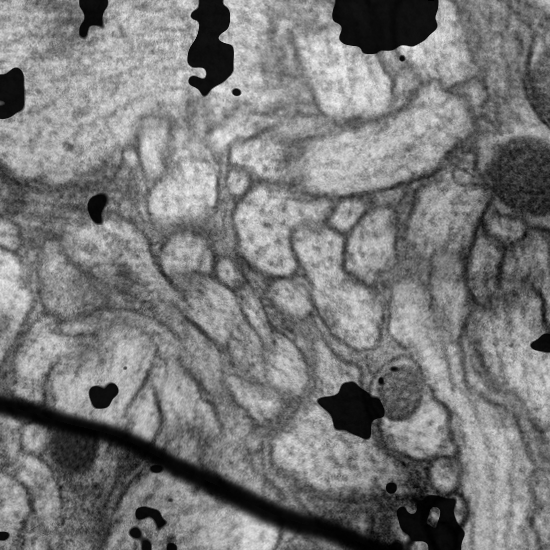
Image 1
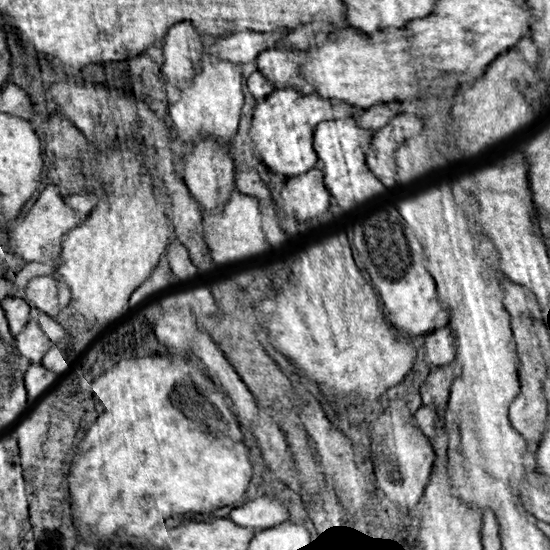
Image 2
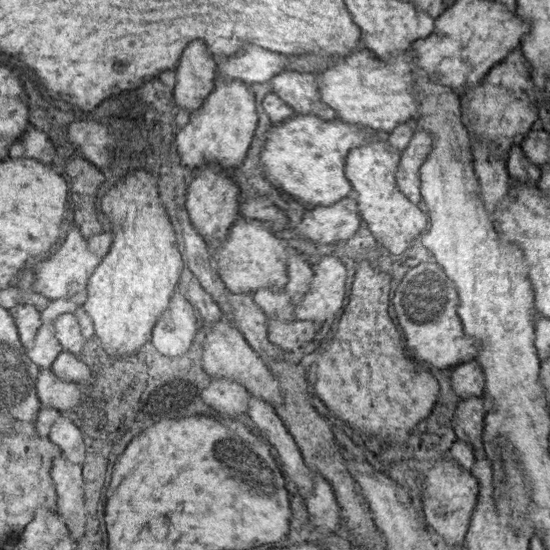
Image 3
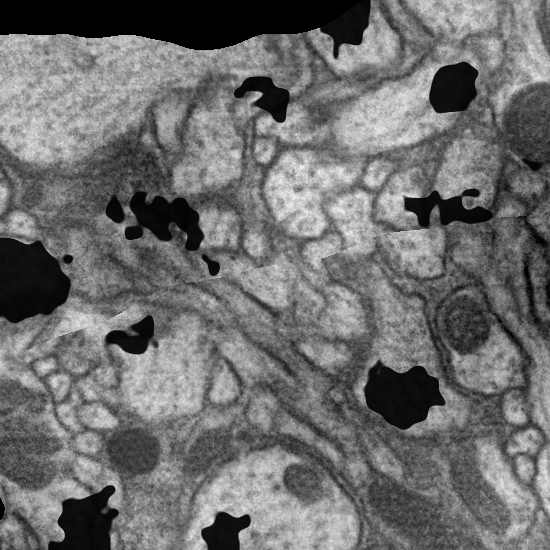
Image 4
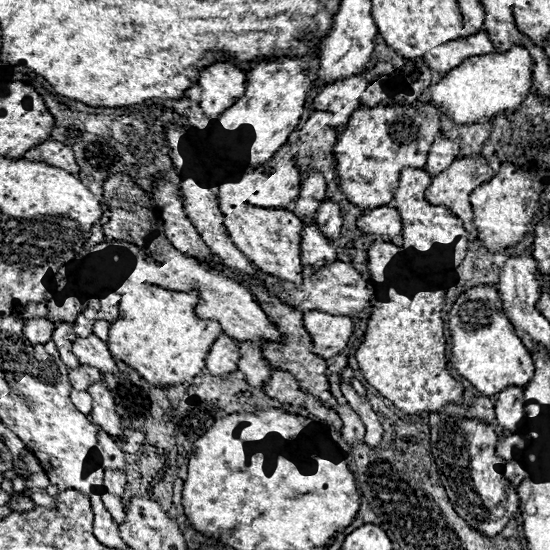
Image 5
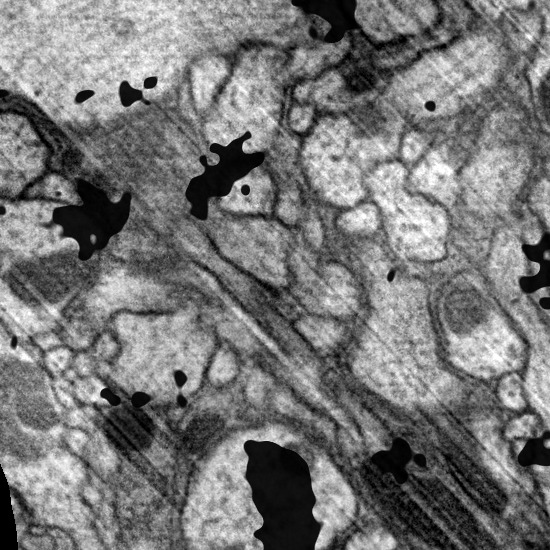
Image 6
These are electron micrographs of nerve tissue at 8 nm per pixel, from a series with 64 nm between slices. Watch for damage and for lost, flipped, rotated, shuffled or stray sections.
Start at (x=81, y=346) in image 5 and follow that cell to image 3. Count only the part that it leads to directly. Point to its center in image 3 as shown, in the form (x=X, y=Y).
(x=66, y=366)

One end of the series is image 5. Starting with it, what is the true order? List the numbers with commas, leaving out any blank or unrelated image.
5, 6, 4, 1, 2, 3

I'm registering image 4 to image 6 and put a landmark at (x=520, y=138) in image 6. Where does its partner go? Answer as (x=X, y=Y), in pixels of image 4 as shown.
(x=484, y=164)

